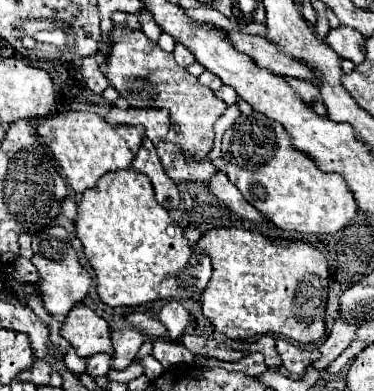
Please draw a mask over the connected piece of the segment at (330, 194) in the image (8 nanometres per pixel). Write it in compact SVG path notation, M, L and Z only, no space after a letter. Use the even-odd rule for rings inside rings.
M252 113L250 117L240 115L236 123L224 133L222 139L222 159L224 171L228 179L240 189L244 199L254 205L266 219L270 219L276 227L286 231L298 231L306 235L314 233L336 233L350 223L350 219L358 213L352 193L344 185L344 179L336 177L334 173L324 173L318 165L304 155L302 151L294 149L290 143L290 135L284 127L260 113Z

